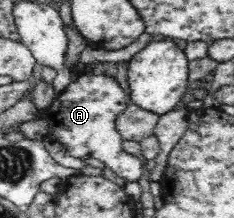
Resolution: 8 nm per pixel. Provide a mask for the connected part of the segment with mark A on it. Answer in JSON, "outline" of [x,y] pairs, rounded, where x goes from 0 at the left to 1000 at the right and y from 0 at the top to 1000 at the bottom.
{"outline":[[[363,321],[252,422],[205,495],[162,500],[154,541],[205,555],[209,601],[192,633],[252,651],[299,716],[346,734],[397,720],[444,743],[509,817],[581,835],[615,794],[603,739],[526,679],[530,633],[496,583],[500,541],[543,486],[534,413],[483,344]]]}

